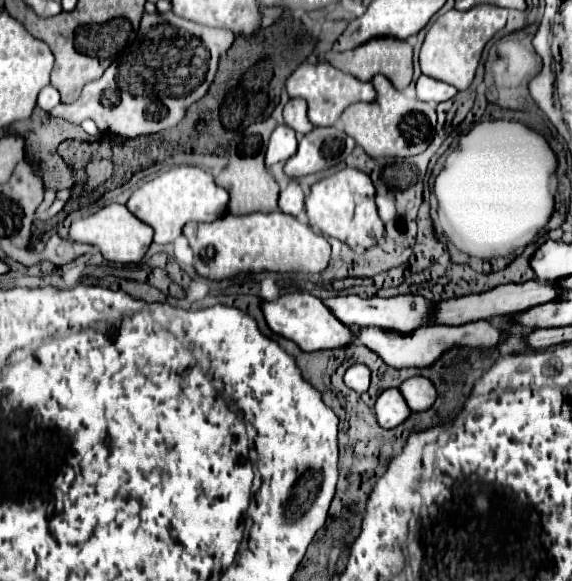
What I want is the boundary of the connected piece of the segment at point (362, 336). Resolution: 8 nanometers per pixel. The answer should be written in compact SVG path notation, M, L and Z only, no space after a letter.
M471 321L465 325L439 325L439 323L429 323L425 327L419 327L417 331L399 335L397 331L387 331L379 327L357 327L357 341L367 345L371 351L375 351L389 367L395 369L405 369L405 367L429 367L433 365L445 351L451 347L471 347L471 349L491 349L501 343L501 339L507 335L501 327L491 325L489 321Z

